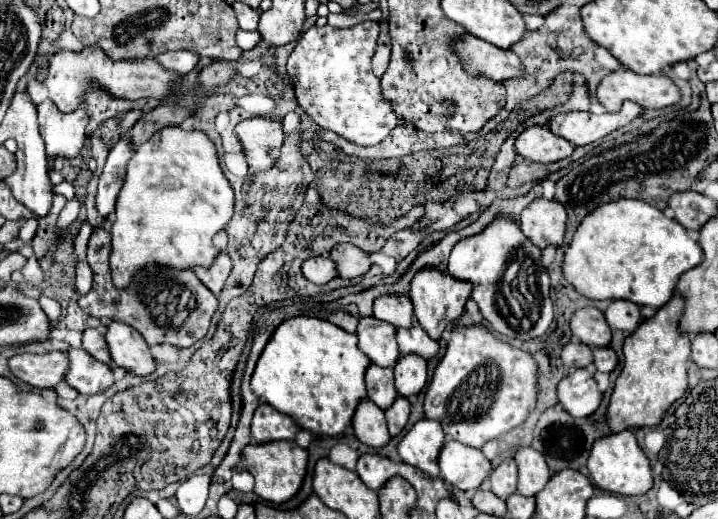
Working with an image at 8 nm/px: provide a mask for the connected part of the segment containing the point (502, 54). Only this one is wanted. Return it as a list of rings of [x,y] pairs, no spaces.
[[[468,34],[456,48],[460,48],[460,58],[470,74],[484,74],[496,82],[506,82],[510,78],[520,78],[524,72],[520,58],[512,50],[498,50],[476,36]]]

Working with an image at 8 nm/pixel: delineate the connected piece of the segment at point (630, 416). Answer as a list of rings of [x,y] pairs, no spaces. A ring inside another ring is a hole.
[[[680,296],[662,306],[654,318],[642,320],[640,328],[624,342],[624,368],[616,380],[614,394],[606,412],[610,432],[622,432],[632,428],[658,426],[666,410],[680,400],[686,390],[686,364],[690,358],[690,340],[676,332],[676,320],[680,320]]]

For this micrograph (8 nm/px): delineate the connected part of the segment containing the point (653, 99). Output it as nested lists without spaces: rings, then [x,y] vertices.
[[[618,70],[602,80],[598,86],[598,100],[608,112],[618,112],[626,100],[648,110],[660,110],[678,104],[682,92],[666,74],[642,76],[630,70]]]

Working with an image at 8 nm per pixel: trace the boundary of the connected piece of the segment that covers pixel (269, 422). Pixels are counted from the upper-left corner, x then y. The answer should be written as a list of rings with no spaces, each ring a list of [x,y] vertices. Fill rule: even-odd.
[[[260,404],[252,418],[252,438],[254,444],[266,444],[274,440],[294,440],[296,436],[296,424],[288,420],[282,412],[276,412],[276,408],[268,404]]]

